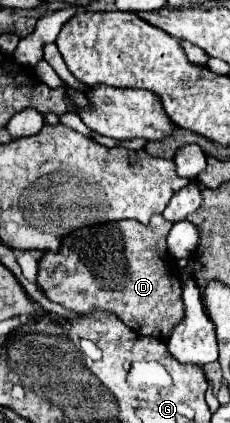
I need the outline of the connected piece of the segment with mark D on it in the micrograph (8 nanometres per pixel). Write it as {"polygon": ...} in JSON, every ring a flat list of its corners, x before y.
{"polygon":[[155,214,149,224,139,224,137,220,121,220,75,230,63,238,59,252,45,252,39,260,39,286,49,300,65,306,67,310,77,314,105,310,115,314,125,326,143,336,167,340,171,328,175,328,175,324,179,324,183,318,183,282,175,266,177,260,169,254,165,242,171,226,173,224,167,222,161,214]]}

